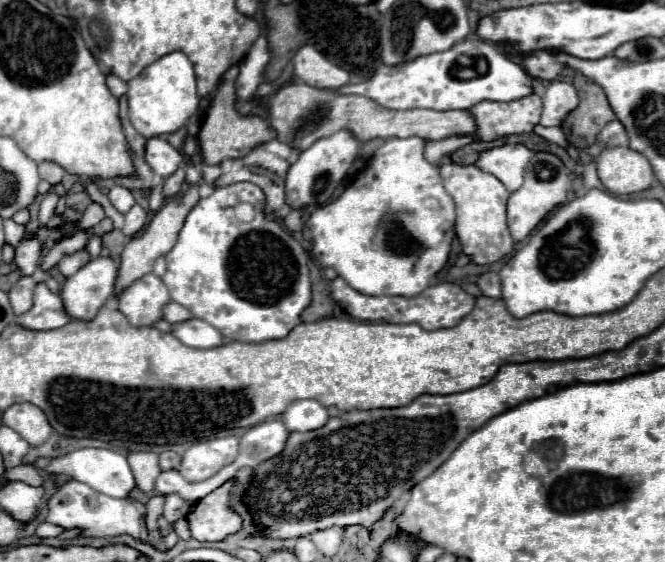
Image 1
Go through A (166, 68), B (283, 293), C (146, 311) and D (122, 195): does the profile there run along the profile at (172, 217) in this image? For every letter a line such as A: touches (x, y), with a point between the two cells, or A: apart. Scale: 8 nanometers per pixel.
A: apart
B: touches (181, 228)
C: touches (133, 282)
D: apart

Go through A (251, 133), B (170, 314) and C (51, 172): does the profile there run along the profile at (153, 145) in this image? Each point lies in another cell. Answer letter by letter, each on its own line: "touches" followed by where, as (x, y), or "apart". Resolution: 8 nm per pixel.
A: apart
B: apart
C: apart

